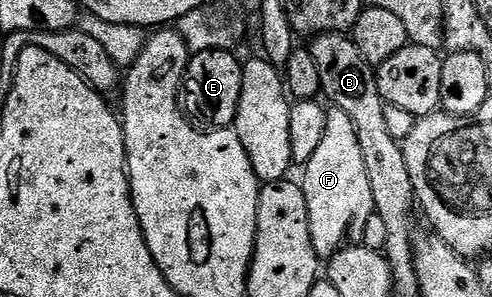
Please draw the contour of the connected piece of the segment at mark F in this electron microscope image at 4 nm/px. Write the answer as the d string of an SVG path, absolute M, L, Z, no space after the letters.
M329 106L327 113L326 133L318 144L314 157L310 157L310 161L302 167L302 186L306 193L306 209L310 213L310 241L314 241L316 257L321 261L331 259L349 240L363 240L366 221L370 221L376 210L374 193L370 193L370 180L366 178L366 165L362 162L362 145L358 145L358 133L354 133L354 121L350 121L342 109L334 106Z

